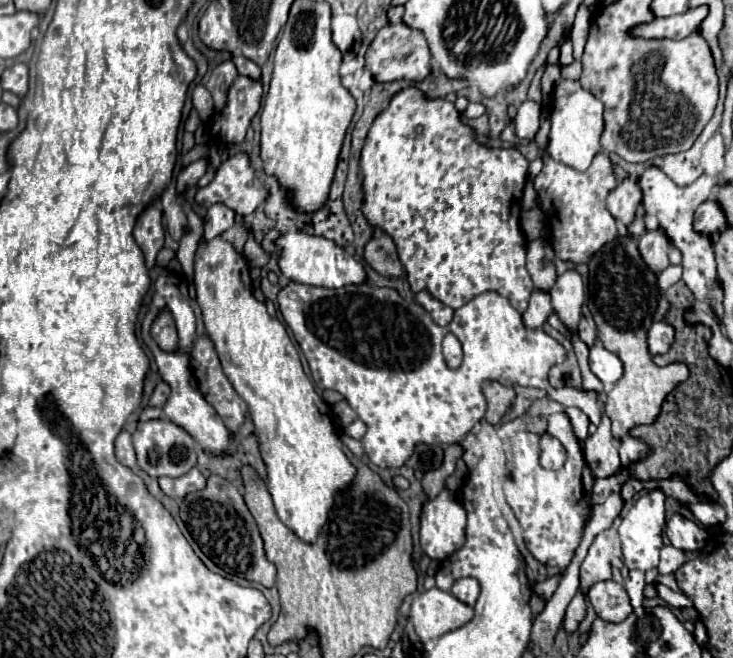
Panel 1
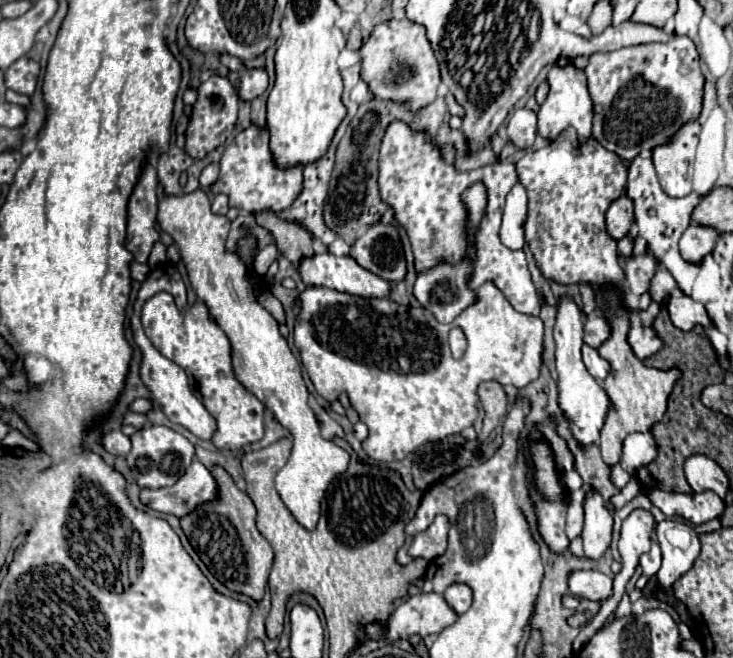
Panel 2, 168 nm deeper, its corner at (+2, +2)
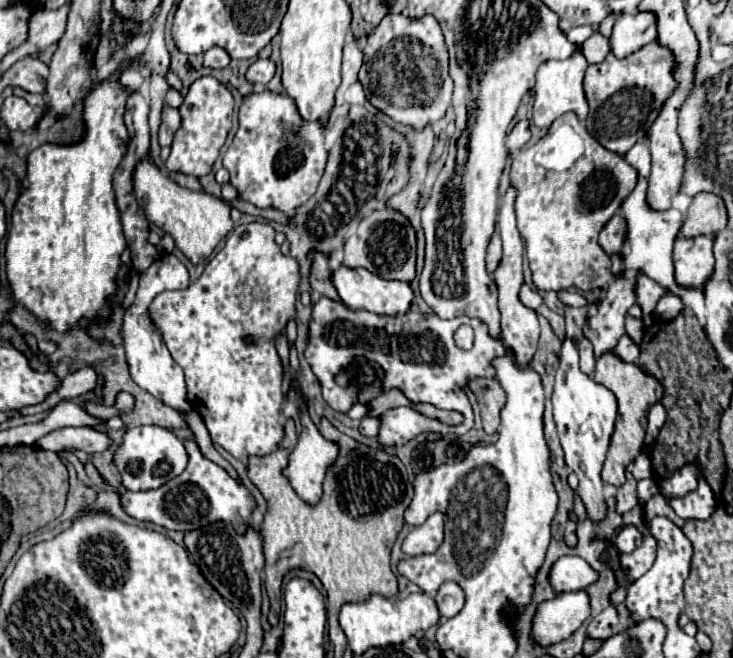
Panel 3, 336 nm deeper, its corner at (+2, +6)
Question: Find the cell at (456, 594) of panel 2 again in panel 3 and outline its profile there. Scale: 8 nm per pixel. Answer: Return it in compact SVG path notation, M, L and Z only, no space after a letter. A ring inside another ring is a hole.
M443 582L435 594L435 604L437 604L441 616L453 618L455 614L461 612L461 608L465 604L465 594L455 582Z

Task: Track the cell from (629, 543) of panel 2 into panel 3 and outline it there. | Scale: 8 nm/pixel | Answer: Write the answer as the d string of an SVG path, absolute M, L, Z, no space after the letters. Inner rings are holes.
M623 526L623 530L617 534L617 538L615 538L615 546L617 546L617 552L619 554L629 554L629 552L633 552L639 544L641 544L641 540L643 540L643 536L641 536L641 532L637 530L637 528L633 528L633 526Z

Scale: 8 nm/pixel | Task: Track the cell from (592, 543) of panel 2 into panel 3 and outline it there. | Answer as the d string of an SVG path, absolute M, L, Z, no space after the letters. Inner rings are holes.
M565 338L561 350L561 364L555 374L555 392L553 392L553 414L559 432L561 446L565 450L567 466L577 474L579 488L577 494L587 506L587 514L593 520L601 520L605 516L605 498L603 498L603 482L601 468L605 462L605 454L609 448L609 440L613 434L615 418L617 418L617 400L605 386L593 382L587 374L579 370L579 354L575 342Z

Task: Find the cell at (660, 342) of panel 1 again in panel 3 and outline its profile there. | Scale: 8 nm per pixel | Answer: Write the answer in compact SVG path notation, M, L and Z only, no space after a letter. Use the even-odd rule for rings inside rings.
M627 334L617 342L617 346L613 348L613 354L619 356L623 362L631 362L631 364L639 362L639 346L635 346Z

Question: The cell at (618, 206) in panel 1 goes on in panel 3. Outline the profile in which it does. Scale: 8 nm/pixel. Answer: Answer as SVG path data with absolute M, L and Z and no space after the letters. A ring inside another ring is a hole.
M615 214L599 234L599 246L609 254L619 254L625 242L625 220Z

